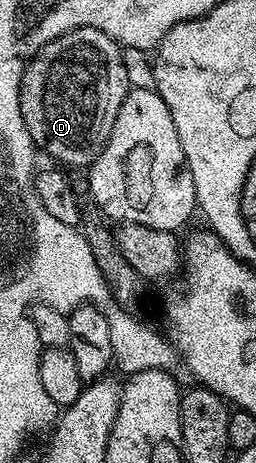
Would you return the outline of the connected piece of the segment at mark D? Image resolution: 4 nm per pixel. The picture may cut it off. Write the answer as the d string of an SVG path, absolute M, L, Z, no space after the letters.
M79 26L37 52L24 68L20 107L26 128L41 151L68 168L87 168L102 152L130 83L121 47L106 32Z

